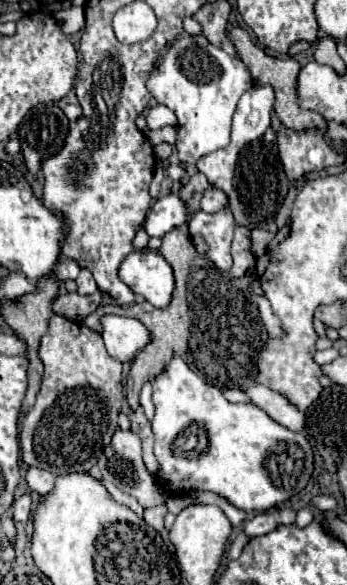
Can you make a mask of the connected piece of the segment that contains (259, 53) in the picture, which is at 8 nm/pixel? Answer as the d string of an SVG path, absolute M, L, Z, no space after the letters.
M233 28L229 32L229 38L237 50L237 56L243 60L243 64L251 70L251 76L257 84L261 86L271 86L275 90L275 102L273 102L273 112L277 114L277 118L281 120L281 124L285 124L287 128L293 130L305 130L305 128L325 128L327 122L323 120L323 116L319 112L313 110L301 110L297 106L297 76L299 76L299 62L293 58L285 58L285 60L275 60L273 56L265 54L255 42L251 42L249 34L243 28Z

